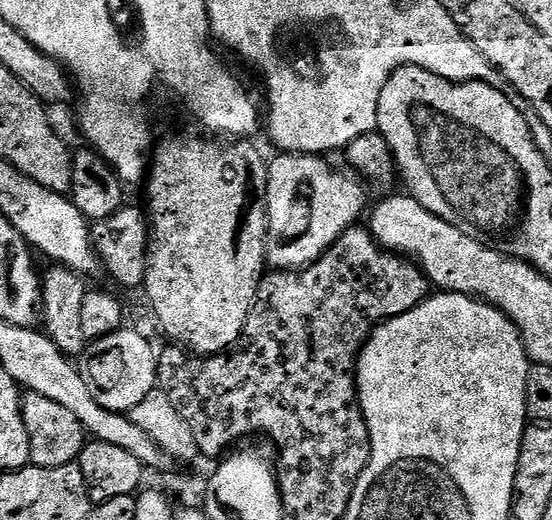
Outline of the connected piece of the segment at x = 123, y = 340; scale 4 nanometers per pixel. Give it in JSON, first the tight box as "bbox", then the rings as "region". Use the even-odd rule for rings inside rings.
{"bbox":[80,327,159,413],"region":[[[122,327],[118,332],[112,332],[98,341],[91,342],[80,359],[80,370],[90,393],[99,405],[106,407],[112,413],[127,413],[146,399],[146,395],[155,392],[158,385],[157,363],[159,361],[157,350],[152,347],[153,342],[138,334],[135,328]]]}

